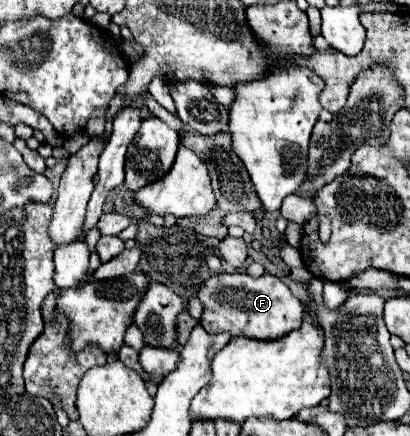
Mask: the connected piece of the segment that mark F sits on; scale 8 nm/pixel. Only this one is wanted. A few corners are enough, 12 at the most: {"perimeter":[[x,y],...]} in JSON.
{"perimeter":[[221,272],[197,290],[201,326],[257,340],[305,306],[271,274]]}

